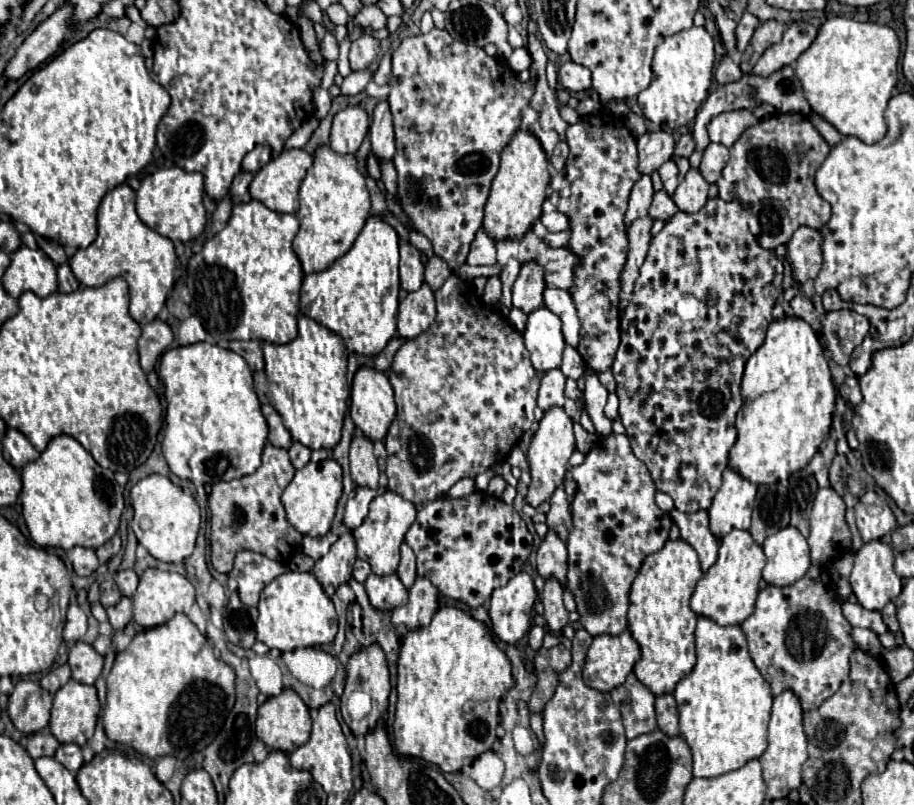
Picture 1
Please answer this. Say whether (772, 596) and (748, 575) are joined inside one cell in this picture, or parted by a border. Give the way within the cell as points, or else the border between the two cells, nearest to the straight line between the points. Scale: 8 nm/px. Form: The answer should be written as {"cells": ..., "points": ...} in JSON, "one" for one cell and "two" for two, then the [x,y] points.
{"cells":"two","points":[[741,626],[741,623],[755,611],[755,603],[760,591]]}

